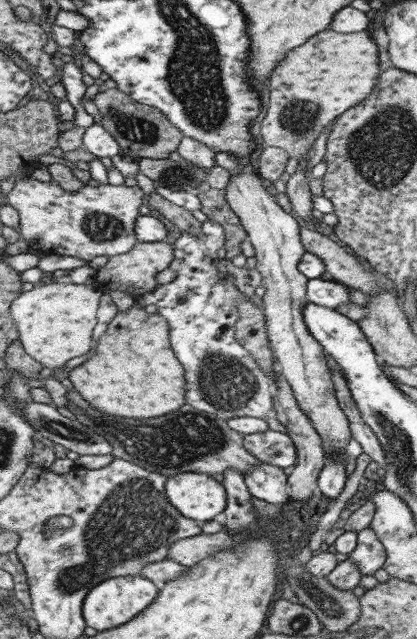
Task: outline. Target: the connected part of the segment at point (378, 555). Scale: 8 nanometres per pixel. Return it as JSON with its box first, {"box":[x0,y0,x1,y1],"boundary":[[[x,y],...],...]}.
{"box":[347,526,386,576],"boundary":[[[367,526],[357,533],[355,548],[347,555],[347,558],[356,565],[362,576],[370,576],[381,568],[386,554],[376,534],[373,534],[371,528]]]}

